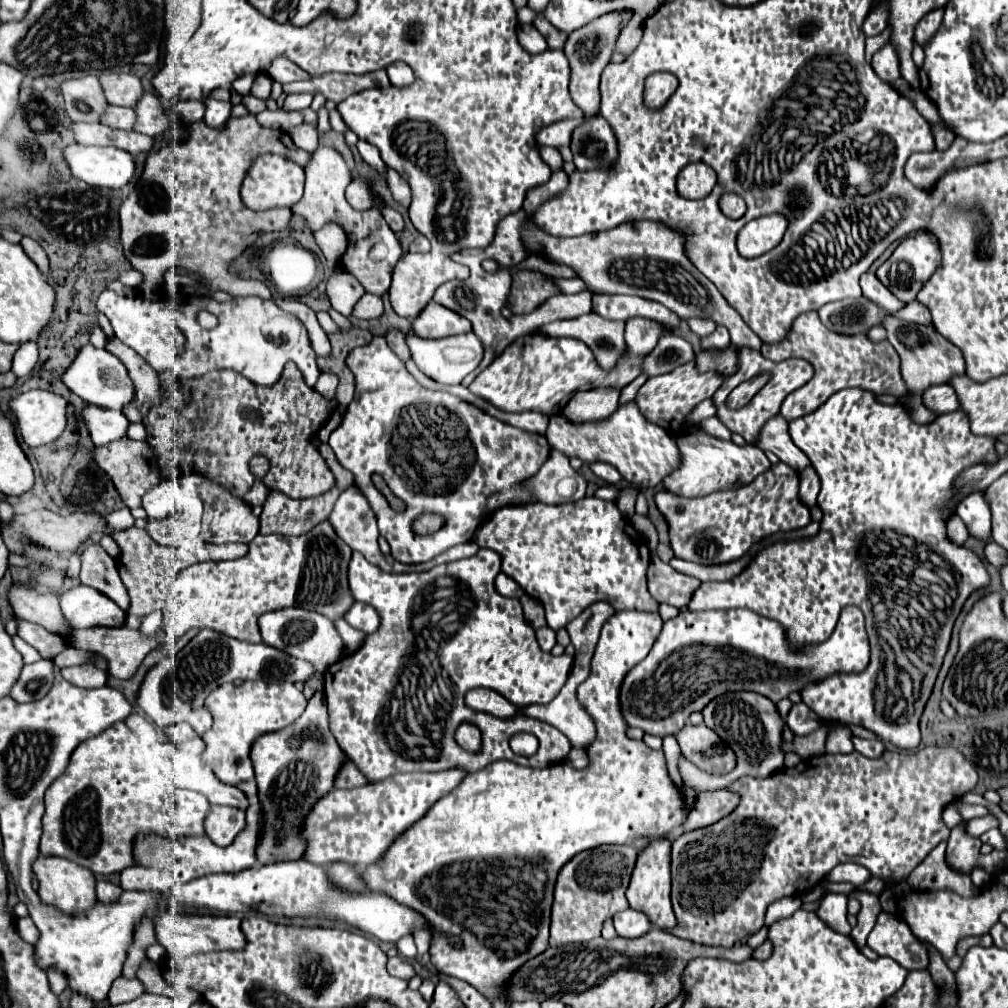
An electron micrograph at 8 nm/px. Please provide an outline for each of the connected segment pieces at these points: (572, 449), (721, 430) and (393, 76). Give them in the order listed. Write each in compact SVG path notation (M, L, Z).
M636 402L618 406L606 422L586 422L586 426L574 426L562 414L550 416L546 431L548 443L554 450L560 450L568 458L580 458L584 462L612 462L622 478L640 488L658 486L670 470L678 468L680 450L676 438L664 428L648 422L640 413Z
M716 416L704 420L704 422L700 424L700 428L702 428L706 434L710 434L710 436L714 436L714 438L720 438L720 440L730 440L730 436L732 436L730 430L728 430Z
M394 62L394 64L390 64L390 66L386 68L386 72L388 72L388 78L390 78L392 86L398 86L398 88L410 86L410 84L416 80L416 78L414 78L414 70L412 70L408 64L404 64L404 62Z

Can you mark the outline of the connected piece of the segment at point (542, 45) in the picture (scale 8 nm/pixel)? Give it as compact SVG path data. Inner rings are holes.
M520 24L518 26L518 40L528 52L542 52L548 48L544 36L536 30L534 24Z

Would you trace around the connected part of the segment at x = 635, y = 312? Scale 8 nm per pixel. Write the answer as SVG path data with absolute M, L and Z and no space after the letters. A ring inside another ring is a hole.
M594 294L592 312L600 314L602 318L608 318L608 320L628 320L632 316L646 316L646 318L654 318L662 324L668 324L672 328L677 328L681 322L681 318L670 312L666 306L662 306L654 300L638 298L638 296Z

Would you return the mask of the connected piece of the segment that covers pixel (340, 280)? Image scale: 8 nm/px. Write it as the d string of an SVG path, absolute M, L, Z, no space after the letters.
M332 274L326 286L328 298L332 302L332 308L338 312L352 312L354 304L360 300L360 296L364 294L364 288L360 286L360 282L348 274Z

